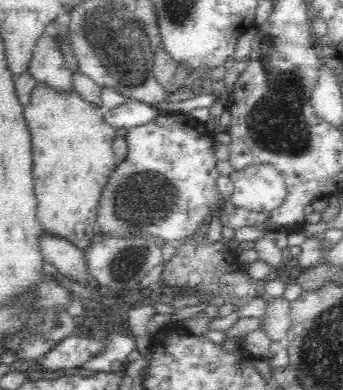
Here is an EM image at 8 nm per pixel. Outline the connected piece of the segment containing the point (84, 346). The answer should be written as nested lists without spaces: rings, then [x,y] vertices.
[[[70,335],[47,351],[39,360],[39,364],[44,370],[77,368],[82,363],[86,363],[92,355],[96,355],[100,347],[101,343],[98,338]]]

